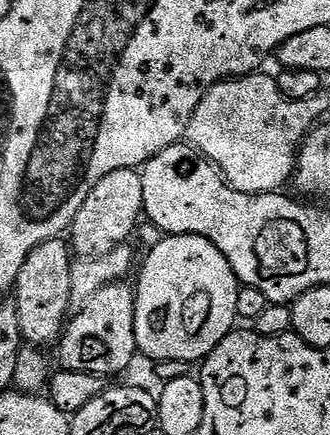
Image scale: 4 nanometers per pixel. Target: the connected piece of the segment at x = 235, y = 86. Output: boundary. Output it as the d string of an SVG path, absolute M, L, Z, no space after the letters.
M254 72L240 78L231 78L211 87L207 96L195 108L187 131L188 145L201 151L229 185L244 194L271 194L282 189L290 181L297 165L299 147L311 129L305 119L304 105L291 102L281 94L276 77L268 78L265 72Z

